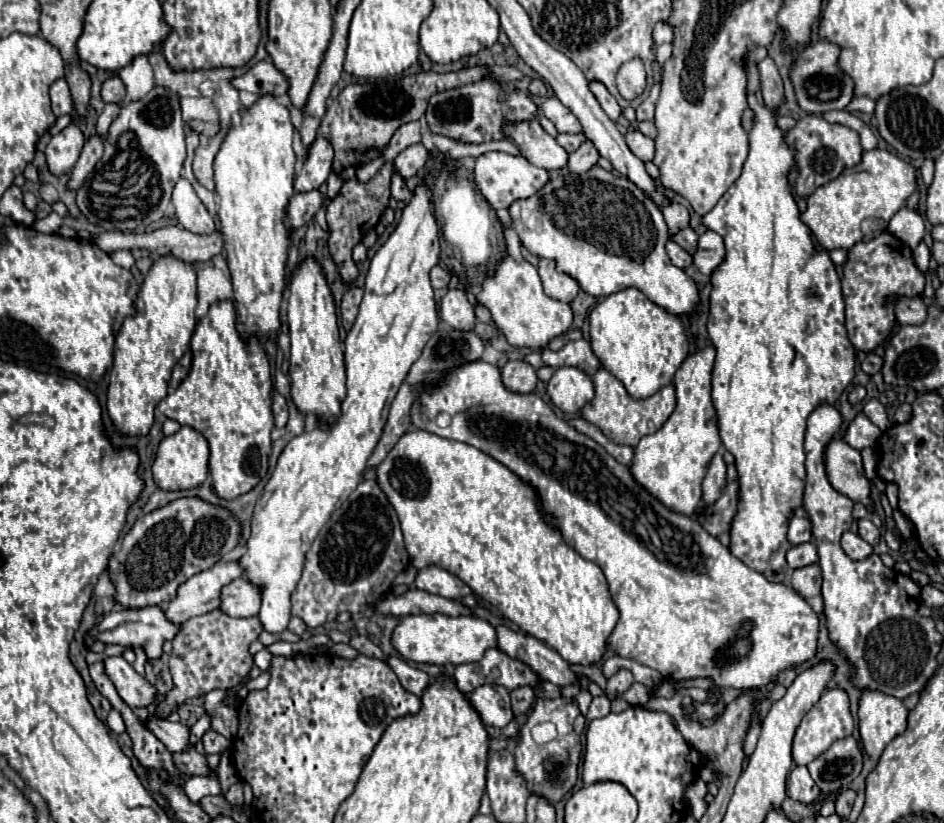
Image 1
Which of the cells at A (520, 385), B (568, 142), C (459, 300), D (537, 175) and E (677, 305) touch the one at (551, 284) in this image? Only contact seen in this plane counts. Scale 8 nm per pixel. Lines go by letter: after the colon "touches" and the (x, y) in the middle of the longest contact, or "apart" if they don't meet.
A: apart
B: apart
C: apart
D: apart
E: touches (562, 271)

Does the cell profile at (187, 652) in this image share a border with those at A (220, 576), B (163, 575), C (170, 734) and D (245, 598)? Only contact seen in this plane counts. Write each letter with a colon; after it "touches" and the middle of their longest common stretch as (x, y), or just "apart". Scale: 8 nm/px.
A: touches (199, 615)
B: apart
C: touches (158, 717)
D: touches (236, 617)

